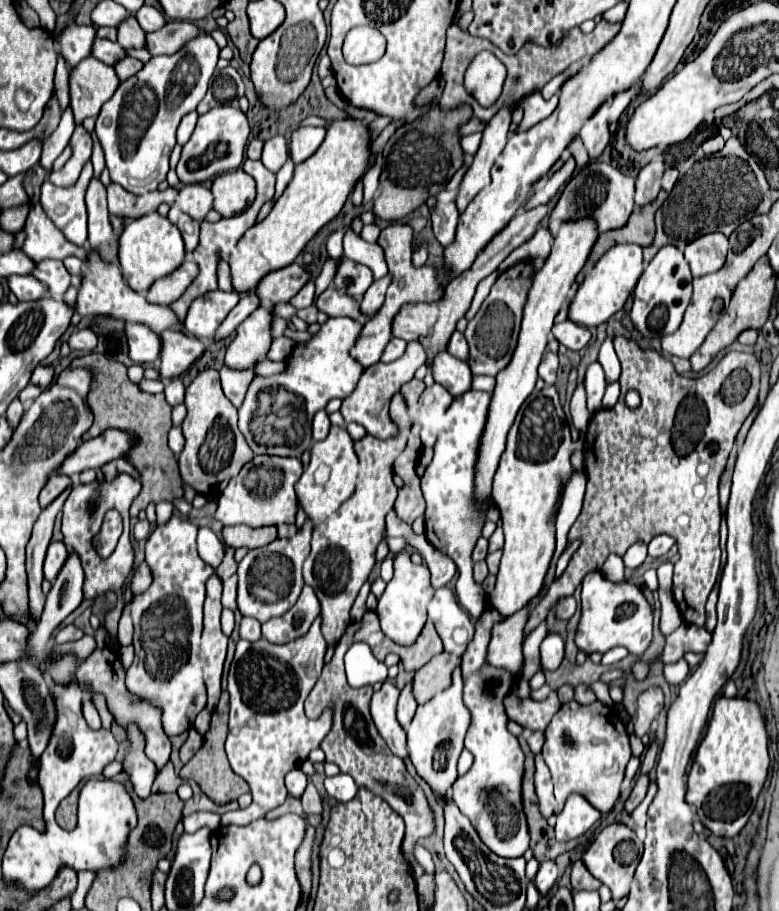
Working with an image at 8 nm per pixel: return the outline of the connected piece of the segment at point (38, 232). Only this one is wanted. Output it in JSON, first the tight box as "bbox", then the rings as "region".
{"bbox":[22,204,86,262],"region":[[[40,204],[30,206],[30,214],[28,214],[24,230],[26,230],[26,242],[24,242],[22,250],[34,262],[40,262],[44,258],[64,260],[70,254],[78,256],[80,260],[86,258],[86,248],[80,248],[80,246],[74,246],[72,242],[68,242],[56,230],[56,226],[48,220],[48,216],[44,214]]]}

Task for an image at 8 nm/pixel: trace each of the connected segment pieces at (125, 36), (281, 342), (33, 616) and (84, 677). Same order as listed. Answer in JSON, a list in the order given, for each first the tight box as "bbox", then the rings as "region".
[{"bbox":[118,18,146,48],"region":[[[126,18],[118,24],[118,42],[124,48],[142,48],[142,38],[146,36],[146,32],[138,26],[136,18]]]},{"bbox":[268,336,294,362],"region":[[[280,336],[280,338],[276,338],[276,340],[272,342],[272,346],[270,346],[270,350],[268,350],[268,358],[270,358],[272,362],[284,360],[286,354],[290,352],[290,348],[294,348],[294,340],[290,340],[290,338],[286,338],[286,336]]]},{"bbox":[26,490,70,622],"region":[[[70,490],[62,492],[58,496],[58,500],[54,500],[50,506],[46,506],[36,524],[34,524],[34,530],[32,530],[32,538],[26,546],[26,574],[28,574],[28,608],[30,608],[30,620],[38,622],[40,616],[42,616],[42,610],[44,610],[44,602],[46,602],[46,596],[42,594],[42,580],[44,580],[44,574],[42,574],[42,562],[44,562],[44,556],[46,556],[46,548],[50,544],[50,538],[52,538],[52,528],[54,528],[54,518],[56,514],[62,510],[62,504],[66,500]]]},{"bbox":[74,648,170,770],"region":[[[104,648],[104,650],[94,650],[94,652],[86,658],[86,662],[82,662],[82,666],[78,666],[78,670],[74,672],[74,676],[78,678],[78,682],[80,682],[82,686],[88,684],[90,690],[102,692],[102,694],[106,696],[108,708],[110,708],[110,712],[118,718],[118,722],[120,722],[122,728],[126,728],[130,722],[138,722],[140,730],[142,730],[144,736],[146,736],[146,756],[156,764],[158,770],[162,770],[162,768],[168,764],[168,760],[170,760],[170,740],[168,740],[168,736],[166,736],[164,730],[162,730],[160,712],[154,710],[154,708],[150,708],[148,702],[142,702],[140,698],[134,698],[134,696],[126,690],[126,684],[124,684],[124,676],[126,676],[126,674],[124,674],[124,670],[122,670],[122,662],[120,662],[118,654],[112,652],[112,650],[108,650],[108,648]]]}]

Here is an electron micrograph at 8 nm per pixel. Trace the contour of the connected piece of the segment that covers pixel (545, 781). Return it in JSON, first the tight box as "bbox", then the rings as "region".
{"bbox":[534,754,554,818],"region":[[[542,754],[534,758],[536,772],[534,772],[534,786],[536,786],[536,796],[538,796],[538,806],[540,814],[544,818],[550,818],[554,812],[554,794],[552,794],[552,780],[550,780],[550,770],[542,760]]]}

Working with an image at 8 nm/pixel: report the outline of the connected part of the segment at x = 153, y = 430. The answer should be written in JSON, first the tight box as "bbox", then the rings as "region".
{"bbox":[72,354,182,518],"region":[[[86,354],[82,358],[72,360],[72,368],[88,368],[92,372],[92,386],[88,392],[88,406],[94,412],[92,428],[82,436],[82,440],[90,440],[102,434],[108,428],[124,430],[134,436],[132,450],[126,452],[126,460],[138,470],[142,490],[134,498],[130,506],[130,516],[136,518],[140,510],[146,510],[148,504],[158,504],[162,500],[182,498],[182,478],[178,472],[178,462],[168,448],[168,430],[172,426],[170,406],[164,400],[164,394],[146,394],[138,388],[138,384],[130,382],[126,376],[126,366],[114,360],[104,358],[102,354]]]}

